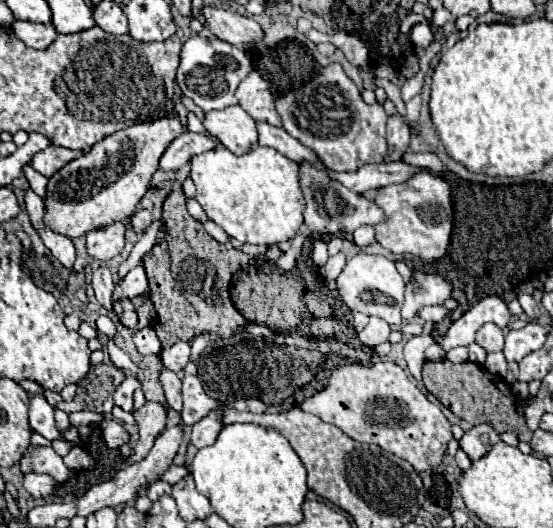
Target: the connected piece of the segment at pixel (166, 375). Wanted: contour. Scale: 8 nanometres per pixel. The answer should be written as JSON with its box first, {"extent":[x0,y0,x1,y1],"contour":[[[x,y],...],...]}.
{"extent":[161,370,183,412],"contour":[[[163,370],[161,372],[161,384],[163,384],[169,408],[173,408],[175,412],[181,412],[183,402],[181,402],[181,380],[179,380],[179,376],[171,370]]]}

